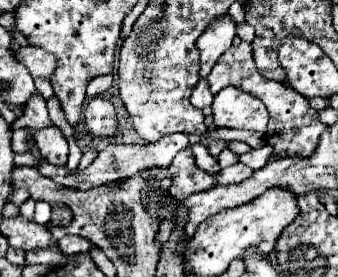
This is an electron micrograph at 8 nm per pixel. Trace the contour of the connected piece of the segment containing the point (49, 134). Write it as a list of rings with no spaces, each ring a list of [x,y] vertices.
[[[49,126],[43,130],[37,130],[33,134],[35,138],[35,146],[37,146],[37,154],[41,158],[45,158],[49,164],[55,166],[65,166],[67,164],[67,140],[63,138],[63,134],[59,132],[57,126]]]

